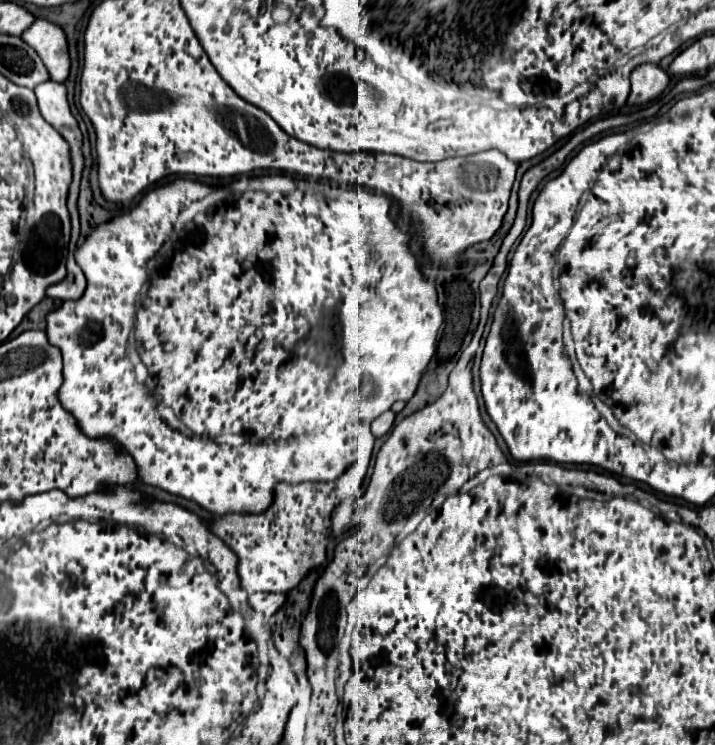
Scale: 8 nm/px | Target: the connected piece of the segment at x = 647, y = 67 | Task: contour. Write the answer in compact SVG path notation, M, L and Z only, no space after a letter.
M644 63L632 71L630 81L632 81L632 93L628 103L642 105L656 99L666 89L670 77L662 67L654 63Z

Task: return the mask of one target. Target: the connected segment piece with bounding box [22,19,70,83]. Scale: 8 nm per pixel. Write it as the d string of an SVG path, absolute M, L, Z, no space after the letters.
M38 19L28 31L24 31L22 39L42 57L44 65L50 71L52 81L64 83L68 79L70 73L68 41L60 25L50 23L46 19Z

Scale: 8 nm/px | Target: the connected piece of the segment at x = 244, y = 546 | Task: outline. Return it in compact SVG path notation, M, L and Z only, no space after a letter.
M362 445L362 453L356 457L356 463L332 483L298 483L276 485L274 503L268 511L260 515L224 515L216 517L210 529L226 541L226 545L238 555L238 573L242 587L248 593L288 593L294 589L310 569L320 567L326 561L328 535L332 525L332 515L336 505L344 497L360 495L362 483L368 471L372 455L372 445Z

